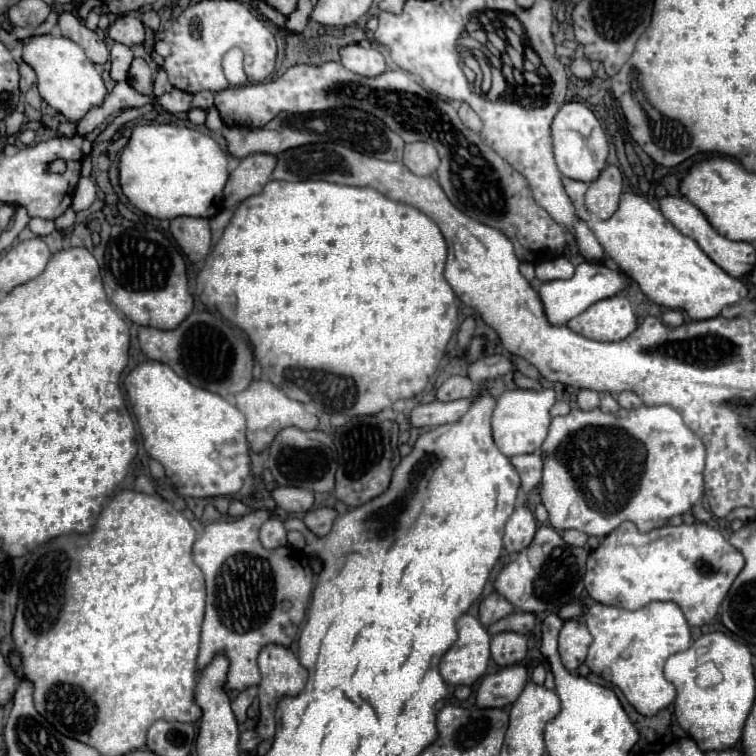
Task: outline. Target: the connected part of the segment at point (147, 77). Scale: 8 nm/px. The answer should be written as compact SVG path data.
M135 59L131 69L129 69L129 83L145 95L151 95L151 85L153 85L153 73L151 67L145 63L145 59Z

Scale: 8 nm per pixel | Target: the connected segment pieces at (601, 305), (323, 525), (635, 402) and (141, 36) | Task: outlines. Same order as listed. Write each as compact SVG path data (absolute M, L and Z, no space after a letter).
M627 297L601 299L567 323L573 331L595 341L621 341L637 327L637 317Z
M317 507L317 509L311 509L311 511L305 513L305 525L313 535L323 537L323 535L327 535L331 531L331 525L333 525L335 517L337 517L335 509Z
M631 391L619 393L619 395L617 395L617 401L619 401L619 405L621 405L623 409L635 409L635 407L641 407L641 405L643 405L643 401L641 401L635 393L631 393Z
M123 15L123 17L117 17L117 21L109 27L109 37L127 47L141 45L145 41L145 27L139 17Z

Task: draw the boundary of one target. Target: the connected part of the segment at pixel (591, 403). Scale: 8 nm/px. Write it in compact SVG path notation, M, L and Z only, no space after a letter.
M581 389L577 393L577 403L581 409L589 411L589 409L595 409L599 405L599 393L597 391L591 391L591 389Z

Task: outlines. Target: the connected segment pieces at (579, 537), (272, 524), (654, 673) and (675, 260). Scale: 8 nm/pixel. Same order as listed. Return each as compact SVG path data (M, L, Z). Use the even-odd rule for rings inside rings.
M565 531L563 533L563 539L569 543L569 545L575 545L575 547L583 547L585 541L587 541L587 535L581 533L581 531Z
M269 519L269 521L263 523L263 527L259 531L259 539L261 539L265 549L285 547L287 531L285 531L285 527L283 527L283 523L279 519Z
M657 601L637 611L593 603L585 613L585 621L593 635L585 661L591 673L617 685L627 701L645 717L651 717L673 703L675 687L665 679L663 665L669 655L685 651L691 645L691 627L675 603Z
M624 192L619 209L607 221L591 221L591 231L597 235L605 253L621 267L629 271L641 291L657 305L667 309L685 311L693 321L717 317L723 307L739 303L749 295L745 281L731 277L719 265L715 265L695 239L679 233L671 221L643 195Z

